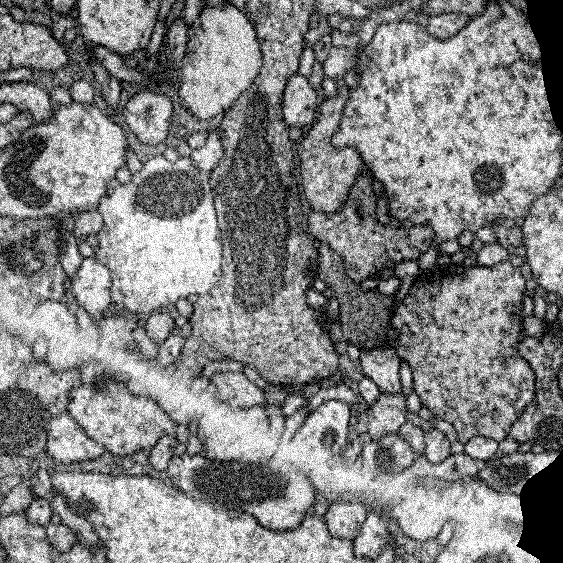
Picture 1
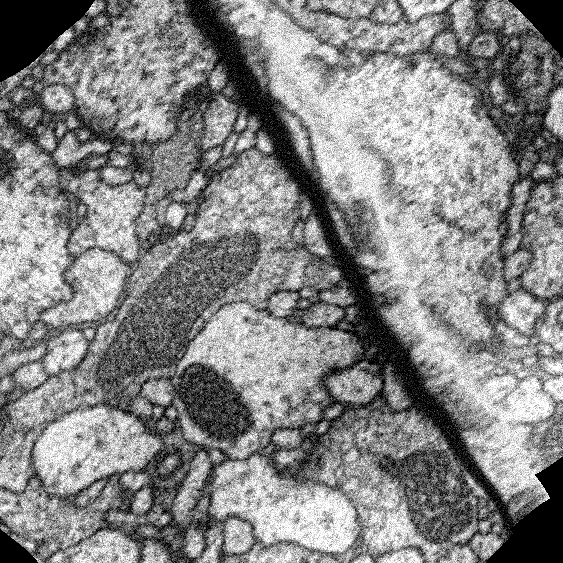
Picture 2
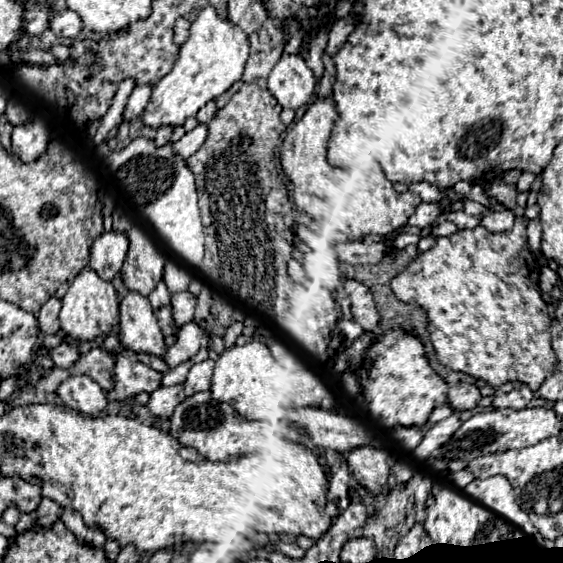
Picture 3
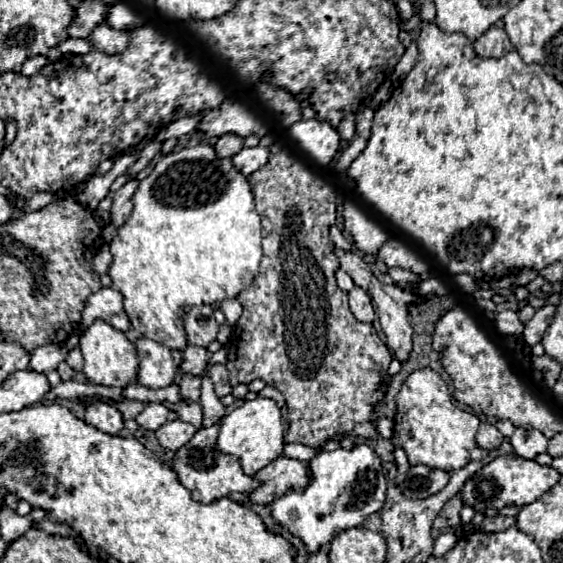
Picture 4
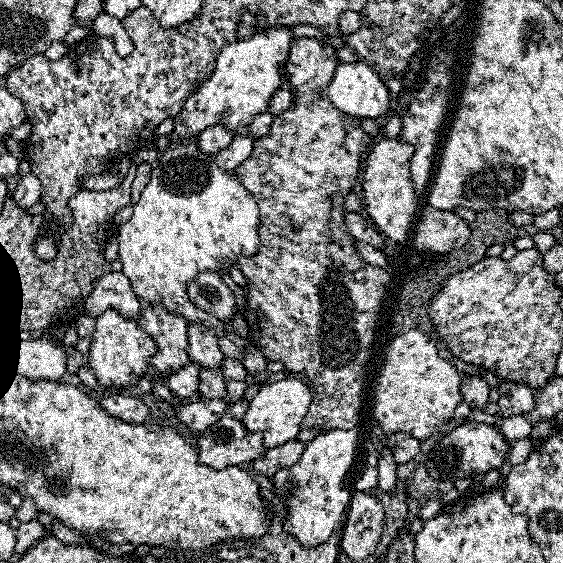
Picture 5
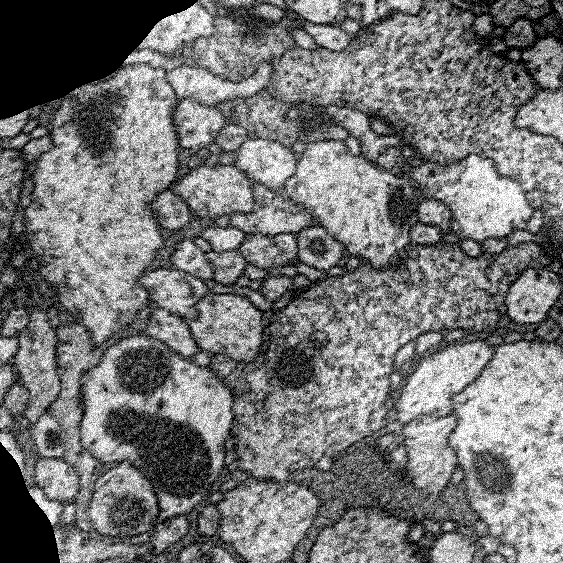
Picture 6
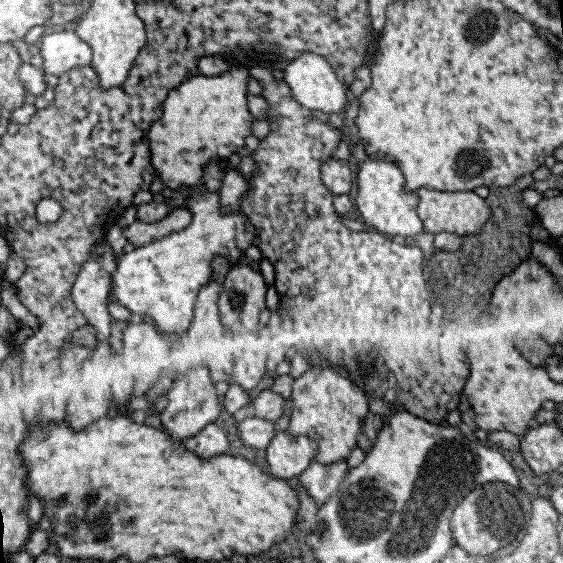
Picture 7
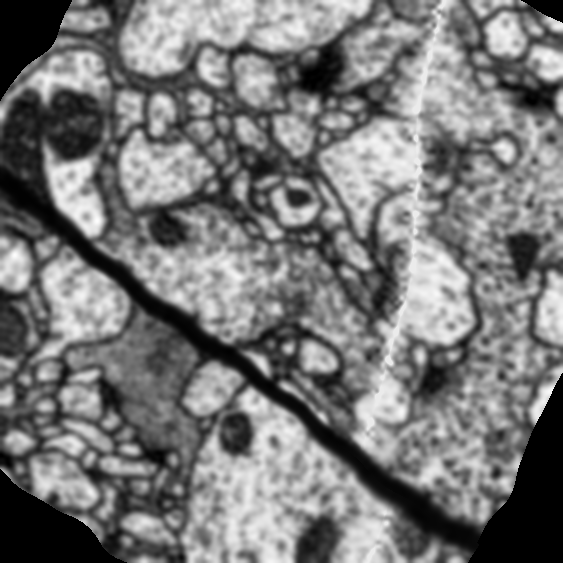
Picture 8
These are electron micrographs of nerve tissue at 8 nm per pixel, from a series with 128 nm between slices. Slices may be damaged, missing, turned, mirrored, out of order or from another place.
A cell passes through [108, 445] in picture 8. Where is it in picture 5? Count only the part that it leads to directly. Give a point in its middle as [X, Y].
[558, 259]

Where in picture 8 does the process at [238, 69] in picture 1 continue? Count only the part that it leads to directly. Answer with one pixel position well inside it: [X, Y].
[425, 294]

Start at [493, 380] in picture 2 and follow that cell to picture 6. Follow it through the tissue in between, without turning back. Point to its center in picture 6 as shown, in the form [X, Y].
[196, 126]

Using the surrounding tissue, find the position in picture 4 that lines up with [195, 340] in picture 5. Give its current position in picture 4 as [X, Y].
[176, 362]

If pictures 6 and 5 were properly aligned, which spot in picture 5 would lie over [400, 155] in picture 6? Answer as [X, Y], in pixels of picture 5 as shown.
[143, 162]

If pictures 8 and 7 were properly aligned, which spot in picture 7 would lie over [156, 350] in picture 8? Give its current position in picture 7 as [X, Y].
[464, 294]

